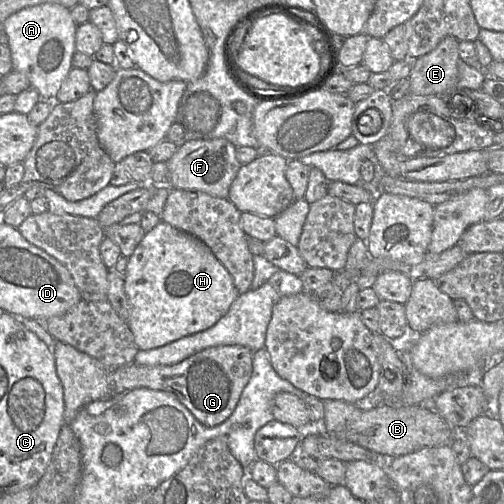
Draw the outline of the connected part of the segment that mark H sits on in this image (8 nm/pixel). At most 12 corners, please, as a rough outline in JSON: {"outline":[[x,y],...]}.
{"outline":[[160,221],[128,258],[139,350],[204,331],[238,294],[198,238]]}

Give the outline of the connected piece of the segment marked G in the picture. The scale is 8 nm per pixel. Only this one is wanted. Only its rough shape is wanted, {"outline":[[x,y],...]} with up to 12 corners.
{"outline":[[217,346],[170,366],[53,353],[65,424],[137,388],[175,395],[206,427],[235,410],[254,354]]}

